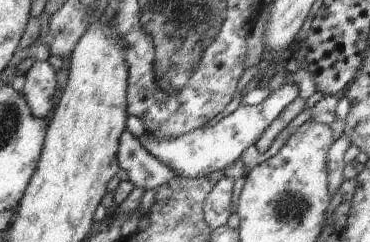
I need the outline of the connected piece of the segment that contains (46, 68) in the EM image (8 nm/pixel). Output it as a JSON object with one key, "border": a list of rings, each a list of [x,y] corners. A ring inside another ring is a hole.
{"border":[[[37,60],[24,75],[25,84],[22,94],[36,118],[44,118],[53,109],[53,97],[57,91],[56,71],[45,60]]]}

